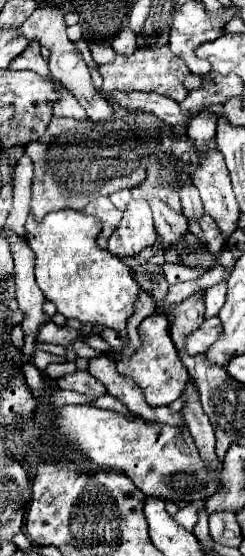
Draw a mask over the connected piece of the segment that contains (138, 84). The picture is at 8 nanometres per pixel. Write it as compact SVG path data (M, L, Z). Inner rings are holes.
M156 47L156 49L138 49L132 55L116 55L116 61L112 65L102 65L100 67L100 75L104 77L102 89L104 91L156 91L160 95L166 95L170 99L182 101L188 91L182 85L184 75L188 73L188 67L184 65L184 61L176 55L172 55L170 47Z

